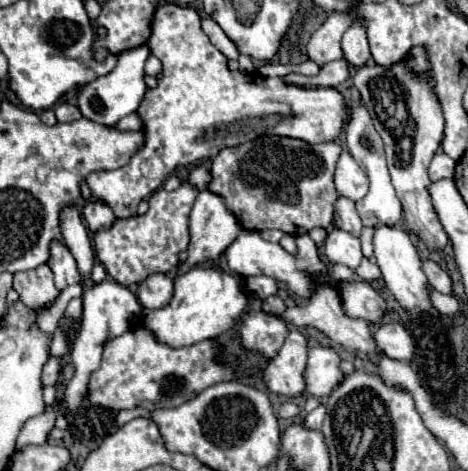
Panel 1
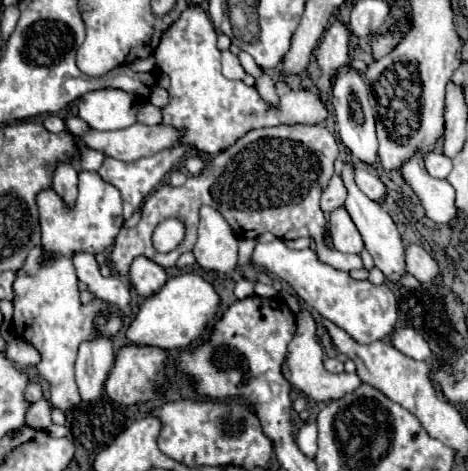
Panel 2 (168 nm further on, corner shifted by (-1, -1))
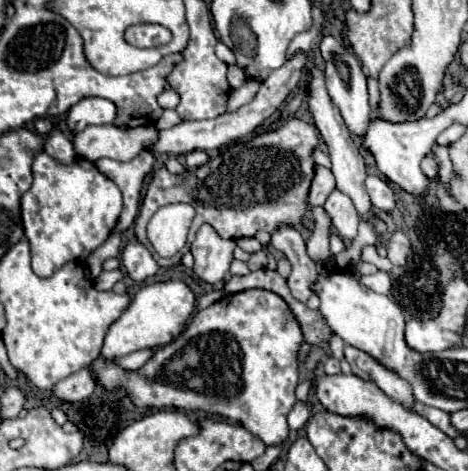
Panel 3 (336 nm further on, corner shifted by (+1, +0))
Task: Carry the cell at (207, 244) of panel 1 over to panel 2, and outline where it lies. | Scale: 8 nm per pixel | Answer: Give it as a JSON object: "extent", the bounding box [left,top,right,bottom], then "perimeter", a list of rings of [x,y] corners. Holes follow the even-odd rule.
{"extent":[193,206,239,274],"perimeter":[[[203,206],[197,234],[193,254],[201,268],[227,274],[237,266],[239,240],[221,212],[211,206]]]}

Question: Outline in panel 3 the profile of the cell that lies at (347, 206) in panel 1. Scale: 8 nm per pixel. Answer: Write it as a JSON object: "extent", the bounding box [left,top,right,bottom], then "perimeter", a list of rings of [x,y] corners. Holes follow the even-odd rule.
{"extent":[307,167,335,205],"perimeter":[[[315,167],[315,179],[311,181],[311,191],[307,197],[309,205],[323,205],[329,193],[335,189],[335,179],[331,169],[327,167]]]}

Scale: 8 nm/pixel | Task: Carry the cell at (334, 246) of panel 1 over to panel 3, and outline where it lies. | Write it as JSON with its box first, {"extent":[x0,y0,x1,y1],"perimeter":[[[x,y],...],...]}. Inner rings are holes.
{"extent":[325,189,359,241],"perimeter":[[[335,189],[327,201],[325,201],[325,211],[333,219],[333,227],[337,233],[345,239],[351,241],[357,237],[357,225],[359,225],[359,213],[355,211],[355,205],[347,195],[343,195],[339,189]]]}

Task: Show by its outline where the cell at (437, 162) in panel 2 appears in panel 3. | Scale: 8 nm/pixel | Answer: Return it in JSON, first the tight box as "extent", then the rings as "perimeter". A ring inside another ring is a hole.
{"extent":[421,153,437,179],"perimeter":[[[429,153],[429,155],[421,161],[421,169],[423,169],[423,173],[425,173],[429,179],[435,179],[435,177],[437,177],[437,161],[435,161],[433,153]]]}

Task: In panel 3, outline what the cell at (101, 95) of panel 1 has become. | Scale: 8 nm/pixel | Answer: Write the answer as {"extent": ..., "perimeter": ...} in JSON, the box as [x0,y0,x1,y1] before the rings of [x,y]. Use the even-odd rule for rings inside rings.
{"extent":[67,97,117,135],"perimeter":[[[87,97],[69,109],[67,127],[73,135],[77,135],[89,125],[111,125],[115,121],[115,115],[117,109],[111,101],[99,97]]]}

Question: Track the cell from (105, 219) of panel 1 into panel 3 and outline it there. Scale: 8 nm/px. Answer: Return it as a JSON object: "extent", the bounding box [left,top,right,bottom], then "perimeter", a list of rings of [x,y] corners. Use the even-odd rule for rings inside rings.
{"extent":[21,151,123,277],"perimeter":[[[39,151],[33,157],[33,175],[35,175],[33,187],[21,199],[23,231],[31,245],[31,267],[35,275],[51,277],[59,267],[63,267],[63,263],[85,261],[99,245],[103,245],[103,241],[111,235],[119,219],[123,201],[121,201],[119,187],[111,179],[107,179],[95,167],[93,161],[83,159],[83,157],[75,157],[73,163],[65,165],[65,163],[51,159],[51,155],[47,155],[45,151]]]}

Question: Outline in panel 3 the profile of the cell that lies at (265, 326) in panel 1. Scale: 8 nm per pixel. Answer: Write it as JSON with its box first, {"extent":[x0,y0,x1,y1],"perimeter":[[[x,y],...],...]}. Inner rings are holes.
{"extent":[89,289,303,445],"perimeter":[[[247,289],[241,293],[225,295],[215,301],[207,309],[193,315],[187,327],[181,331],[179,339],[173,339],[167,347],[159,347],[155,355],[137,371],[125,371],[115,361],[107,361],[103,357],[91,361],[89,369],[95,377],[97,385],[107,391],[121,389],[129,395],[133,405],[149,409],[185,409],[185,411],[205,411],[211,415],[219,415],[227,421],[245,425],[253,435],[257,435],[265,445],[279,445],[287,439],[287,413],[295,405],[295,387],[299,383],[299,361],[297,353],[303,343],[301,327],[291,313],[289,305],[265,289]]]}

